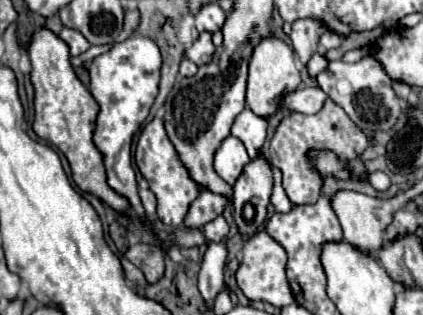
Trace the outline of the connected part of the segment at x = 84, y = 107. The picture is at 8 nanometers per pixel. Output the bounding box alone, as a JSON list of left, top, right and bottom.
[28,28,128,212]

